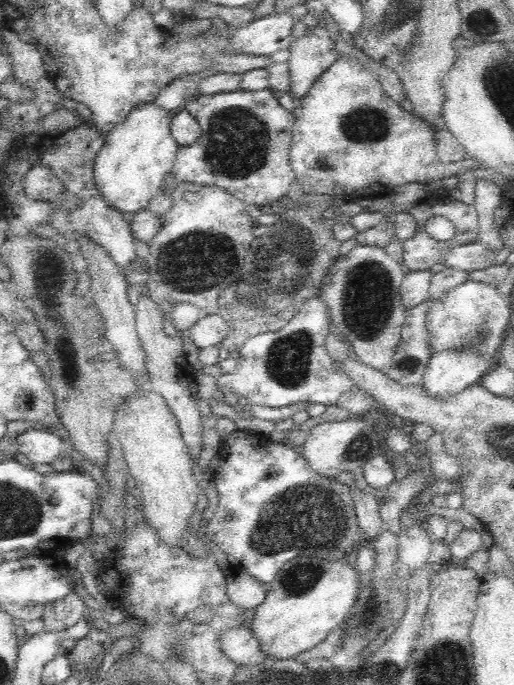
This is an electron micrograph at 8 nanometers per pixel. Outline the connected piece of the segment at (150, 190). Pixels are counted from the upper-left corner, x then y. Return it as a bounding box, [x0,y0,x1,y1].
[93,103,178,212]

